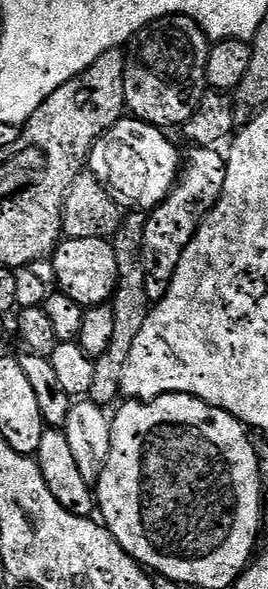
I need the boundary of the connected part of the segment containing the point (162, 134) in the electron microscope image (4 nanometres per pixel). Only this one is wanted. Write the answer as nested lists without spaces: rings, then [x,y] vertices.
[[[123,118],[90,151],[89,171],[114,193],[126,210],[153,210],[163,204],[180,179],[178,148],[163,129],[137,118]]]

